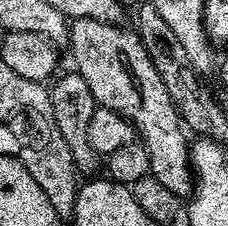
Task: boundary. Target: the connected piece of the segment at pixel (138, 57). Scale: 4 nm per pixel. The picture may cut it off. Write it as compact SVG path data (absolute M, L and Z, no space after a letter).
M79 18L69 25L69 38L67 48L73 51L72 67L91 86L94 100L102 108L110 108L120 116L129 119L133 125L140 143L145 145L149 155L149 175L159 178L171 194L182 198L188 197L195 187L195 173L191 163L191 144L187 137L186 129L177 107L173 105L171 94L167 94L167 86L163 86L163 78L159 78L159 70L151 62L147 50L141 44L136 31L125 29L125 26L99 22L95 18Z

